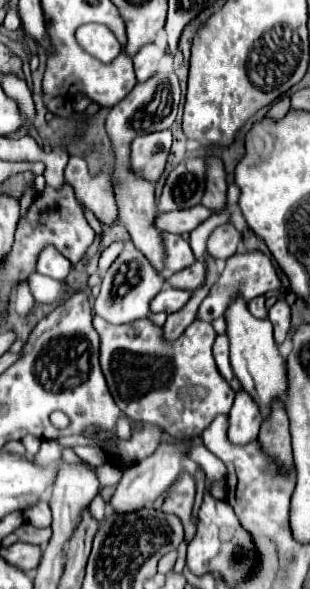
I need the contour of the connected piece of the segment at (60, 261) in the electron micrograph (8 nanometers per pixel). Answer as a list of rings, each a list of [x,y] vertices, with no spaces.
[[[45,246],[35,264],[35,270],[39,274],[51,276],[55,280],[65,280],[65,276],[69,274],[69,268],[71,268],[71,262],[53,246]]]

